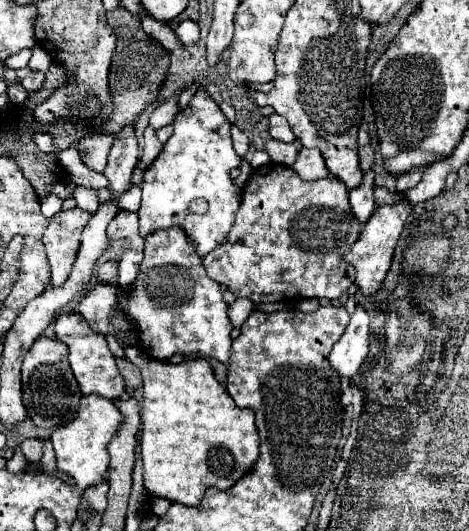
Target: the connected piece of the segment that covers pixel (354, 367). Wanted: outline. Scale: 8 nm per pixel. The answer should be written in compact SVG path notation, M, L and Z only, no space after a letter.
M357 307L345 333L333 345L329 355L331 369L345 379L353 379L359 373L365 357L369 353L369 315L363 307Z

